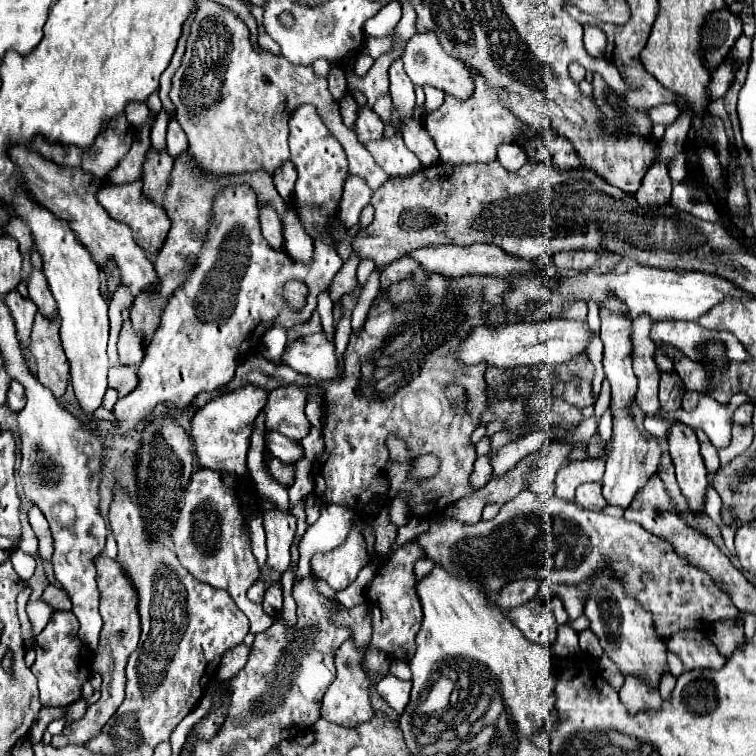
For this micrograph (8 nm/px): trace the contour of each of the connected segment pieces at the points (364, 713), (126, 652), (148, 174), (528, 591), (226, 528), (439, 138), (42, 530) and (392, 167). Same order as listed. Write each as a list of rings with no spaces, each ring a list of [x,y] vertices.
[[[344,642],[336,652],[334,652],[334,668],[336,668],[336,678],[328,686],[324,698],[322,698],[322,718],[346,728],[354,728],[366,720],[370,720],[372,706],[370,706],[370,686],[366,684],[366,676],[362,672],[362,656],[366,654],[366,648],[358,648],[354,642]]]
[[[100,554],[96,558],[96,570],[98,570],[98,590],[100,590],[100,616],[104,620],[104,628],[100,632],[100,646],[94,656],[92,668],[102,674],[102,698],[94,702],[86,714],[66,726],[64,736],[69,744],[84,744],[90,738],[94,738],[102,726],[108,722],[108,718],[118,710],[118,706],[124,700],[124,686],[126,686],[126,676],[124,668],[130,658],[130,654],[138,648],[140,642],[140,616],[138,616],[138,594],[134,586],[130,586],[128,572],[120,566],[118,558],[108,558]]]
[[[148,150],[146,162],[144,162],[144,172],[142,172],[142,182],[144,182],[144,196],[152,198],[152,202],[160,204],[164,202],[164,190],[168,188],[168,182],[172,182],[170,172],[172,172],[174,160],[170,158],[168,152],[154,152]]]
[[[524,578],[524,580],[516,580],[516,582],[508,582],[508,586],[504,586],[504,590],[500,590],[500,598],[496,600],[496,604],[502,608],[502,610],[510,610],[514,606],[520,606],[528,600],[532,600],[538,590],[540,590],[540,580],[530,580],[530,578]]]
[[[200,468],[186,488],[184,504],[180,508],[180,516],[172,532],[172,542],[180,564],[184,564],[184,568],[190,570],[190,574],[196,576],[200,582],[228,590],[236,600],[238,608],[248,616],[250,632],[254,634],[266,630],[272,624],[272,618],[264,612],[264,608],[260,604],[250,602],[246,596],[246,590],[260,576],[260,568],[256,566],[248,532],[248,512],[251,507],[258,508],[258,504],[258,492],[252,490],[251,493],[236,474]]]
[[[466,66],[466,68],[472,74],[472,82],[476,86],[476,90],[472,92],[472,98],[466,98],[464,102],[460,102],[460,98],[452,98],[450,94],[446,94],[444,104],[438,110],[428,112],[424,120],[424,128],[434,140],[436,150],[440,154],[438,162],[444,162],[450,166],[494,162],[498,146],[510,144],[517,133],[529,128],[514,116],[512,110],[508,110],[508,106],[504,106],[504,100],[500,98],[500,94],[496,94],[496,90],[492,90],[492,86],[488,86],[488,82],[484,82],[484,78],[480,78],[480,74],[472,70],[472,66]]]
[[[32,506],[30,512],[28,512],[28,520],[30,520],[32,530],[38,536],[38,542],[40,542],[40,556],[44,560],[50,560],[50,556],[52,556],[52,536],[50,536],[50,528],[48,528],[44,514],[36,506]]]
[[[400,134],[368,142],[366,148],[372,152],[375,162],[386,170],[388,176],[408,176],[416,170],[422,170],[422,162],[412,150],[406,148]]]

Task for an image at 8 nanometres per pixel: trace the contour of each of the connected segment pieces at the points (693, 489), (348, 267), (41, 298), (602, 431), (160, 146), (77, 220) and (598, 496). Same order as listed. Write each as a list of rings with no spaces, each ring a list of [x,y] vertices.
[[[672,420],[668,434],[668,452],[676,468],[676,480],[688,498],[690,510],[704,512],[704,490],[708,486],[708,470],[700,456],[698,440],[692,426],[680,420]]]
[[[352,254],[344,266],[338,270],[338,274],[334,276],[332,280],[332,286],[330,286],[330,298],[334,304],[338,304],[338,300],[346,294],[346,292],[352,292],[354,286],[358,284],[356,282],[356,268],[360,264],[360,258],[356,258],[356,254]]]
[[[34,270],[30,274],[30,280],[28,280],[28,292],[30,292],[30,298],[32,302],[38,306],[38,312],[44,314],[44,316],[56,316],[56,300],[52,298],[52,292],[48,290],[48,282],[44,278],[42,272]]]
[[[607,410],[606,414],[602,416],[602,420],[599,421],[596,434],[602,442],[608,442],[612,438],[612,413],[610,410]]]
[[[162,110],[158,114],[156,126],[152,126],[152,132],[150,132],[150,142],[152,142],[154,150],[164,150],[166,148],[166,124],[168,124],[168,114]]]
[[[12,146],[12,160],[22,166],[24,184],[28,184],[28,190],[32,190],[32,196],[44,204],[52,214],[70,220],[72,230],[76,232],[78,240],[92,252],[92,258],[102,266],[108,256],[116,260],[120,266],[122,284],[128,284],[132,294],[136,296],[142,288],[148,288],[152,282],[156,282],[156,272],[152,262],[148,260],[146,252],[136,244],[132,238],[132,230],[126,224],[116,222],[96,200],[96,190],[100,186],[98,178],[92,178],[92,174],[82,172],[80,168],[66,168],[56,166],[52,160],[46,160],[44,156],[36,154],[34,150],[28,150],[26,146]]]
[[[586,482],[586,484],[578,486],[576,488],[576,502],[586,508],[592,508],[592,510],[602,510],[606,506],[598,482]]]

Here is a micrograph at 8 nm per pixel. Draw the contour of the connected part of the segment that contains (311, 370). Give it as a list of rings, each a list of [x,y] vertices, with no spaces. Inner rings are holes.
[[[324,332],[300,336],[294,342],[286,344],[282,360],[296,372],[314,380],[338,376],[334,344],[326,338]]]

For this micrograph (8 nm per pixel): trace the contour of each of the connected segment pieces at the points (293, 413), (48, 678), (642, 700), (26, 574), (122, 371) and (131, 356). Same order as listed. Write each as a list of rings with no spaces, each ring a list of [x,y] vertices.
[[[280,386],[268,394],[266,428],[276,430],[288,438],[304,438],[310,422],[304,416],[306,392],[300,386]]]
[[[54,610],[46,628],[36,636],[36,662],[30,668],[38,678],[42,706],[66,706],[80,698],[80,688],[90,677],[89,660],[83,648],[84,644],[78,638],[76,616],[72,612]]]
[[[627,676],[624,680],[624,686],[620,688],[620,700],[628,706],[630,714],[636,714],[642,708],[660,708],[660,692],[656,690],[648,690],[648,686],[644,686],[644,682],[640,682],[640,678]]]
[[[16,548],[16,552],[12,554],[12,564],[14,564],[14,568],[16,568],[18,576],[20,576],[20,578],[24,578],[24,580],[28,580],[28,578],[34,574],[34,566],[36,566],[34,556],[30,556],[30,554],[22,552],[20,548]]]
[[[114,366],[108,370],[108,388],[114,388],[118,396],[126,396],[138,382],[138,366]]]
[[[130,322],[118,334],[118,364],[140,364],[144,358],[142,338],[132,330]]]

